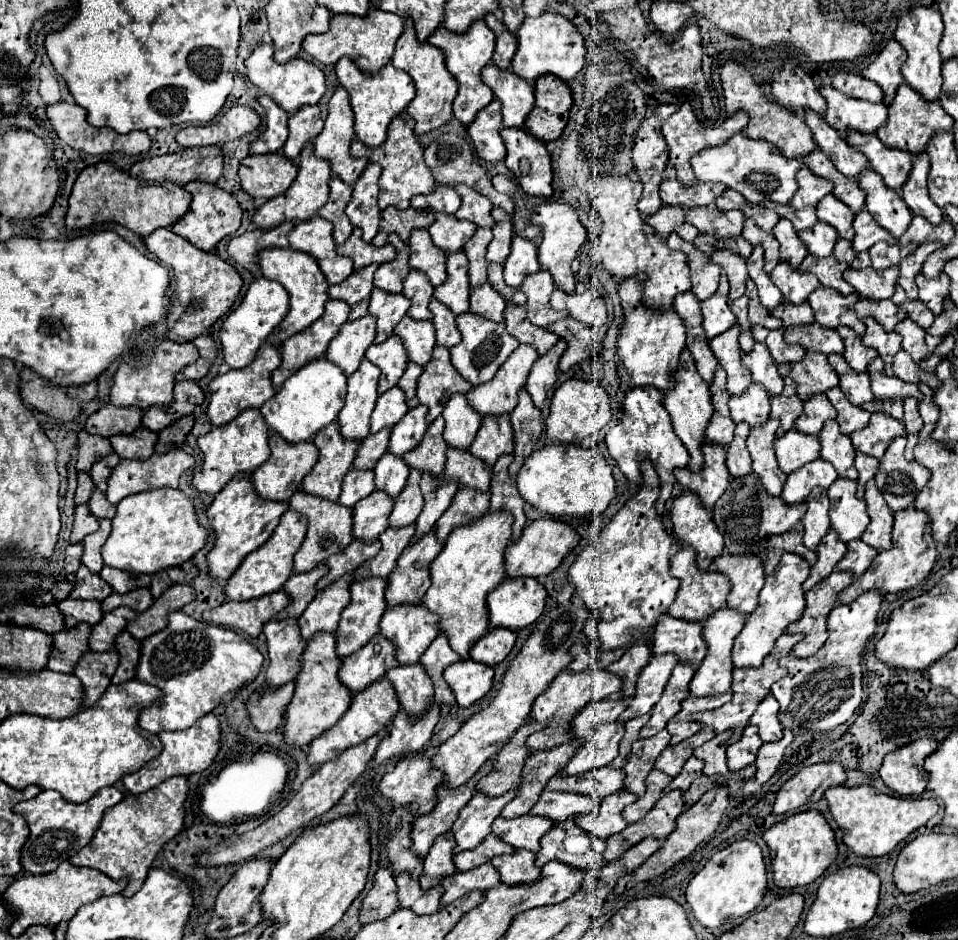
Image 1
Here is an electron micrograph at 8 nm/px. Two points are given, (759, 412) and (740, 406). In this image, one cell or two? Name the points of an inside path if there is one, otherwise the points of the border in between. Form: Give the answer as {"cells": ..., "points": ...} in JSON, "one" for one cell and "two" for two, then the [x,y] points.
{"cells":"one","points":[[749,407]]}

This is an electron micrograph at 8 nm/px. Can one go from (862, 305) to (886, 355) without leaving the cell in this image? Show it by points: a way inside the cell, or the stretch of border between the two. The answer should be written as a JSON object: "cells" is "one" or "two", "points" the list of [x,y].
{"cells":"two","points":[[864,320],[867,317],[874,317],[886,330],[895,330]]}

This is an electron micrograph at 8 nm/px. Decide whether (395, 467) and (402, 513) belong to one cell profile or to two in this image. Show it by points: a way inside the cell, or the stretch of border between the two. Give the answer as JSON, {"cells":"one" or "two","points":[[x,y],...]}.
{"cells":"two","points":[[394,498],[405,488],[410,468]]}

